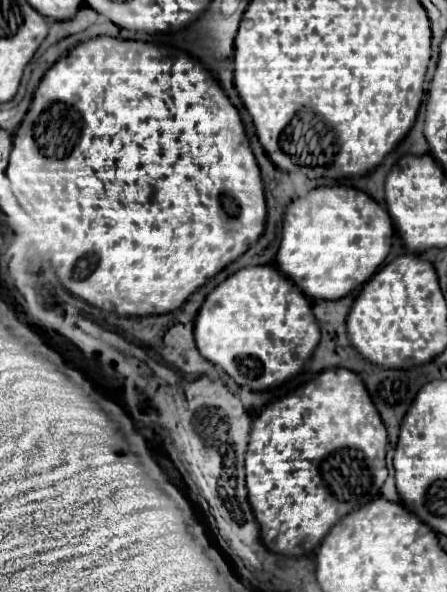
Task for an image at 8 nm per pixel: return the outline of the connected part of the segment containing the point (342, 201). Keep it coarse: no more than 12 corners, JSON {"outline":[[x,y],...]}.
{"outline":[[362,190],[288,204],[276,264],[340,300],[390,252],[392,220]]}

